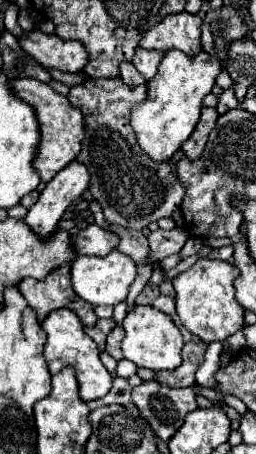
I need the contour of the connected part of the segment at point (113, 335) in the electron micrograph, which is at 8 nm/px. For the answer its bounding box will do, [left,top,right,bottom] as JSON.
[107,326,125,360]

